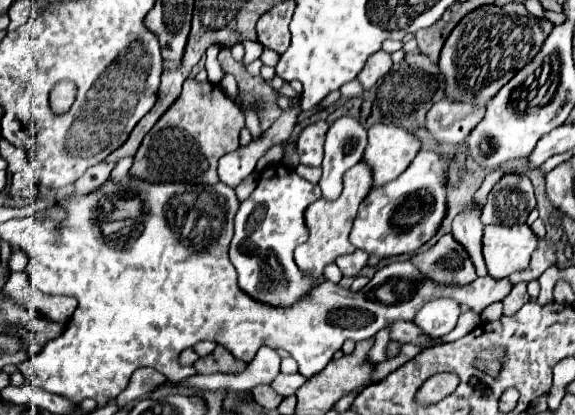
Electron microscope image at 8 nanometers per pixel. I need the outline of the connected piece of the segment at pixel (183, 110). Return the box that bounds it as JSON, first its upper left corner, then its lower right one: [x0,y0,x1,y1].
[130,78,244,184]

